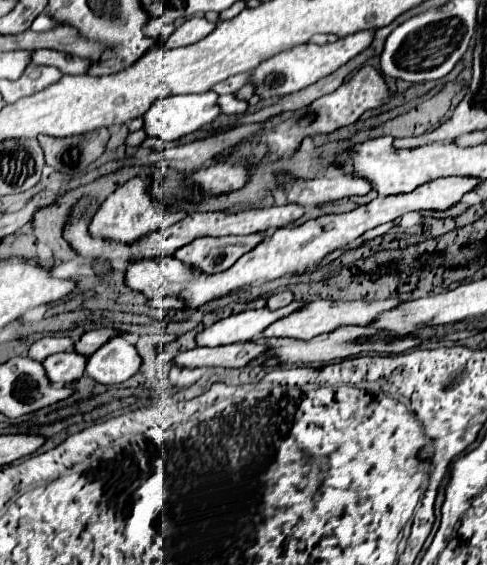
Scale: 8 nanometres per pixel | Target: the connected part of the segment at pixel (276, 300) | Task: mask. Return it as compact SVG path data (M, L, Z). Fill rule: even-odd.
M282 291L282 293L274 293L274 295L270 295L268 297L268 303L266 303L266 309L282 309L282 307L286 307L286 305L290 305L292 303L292 293L290 291Z

